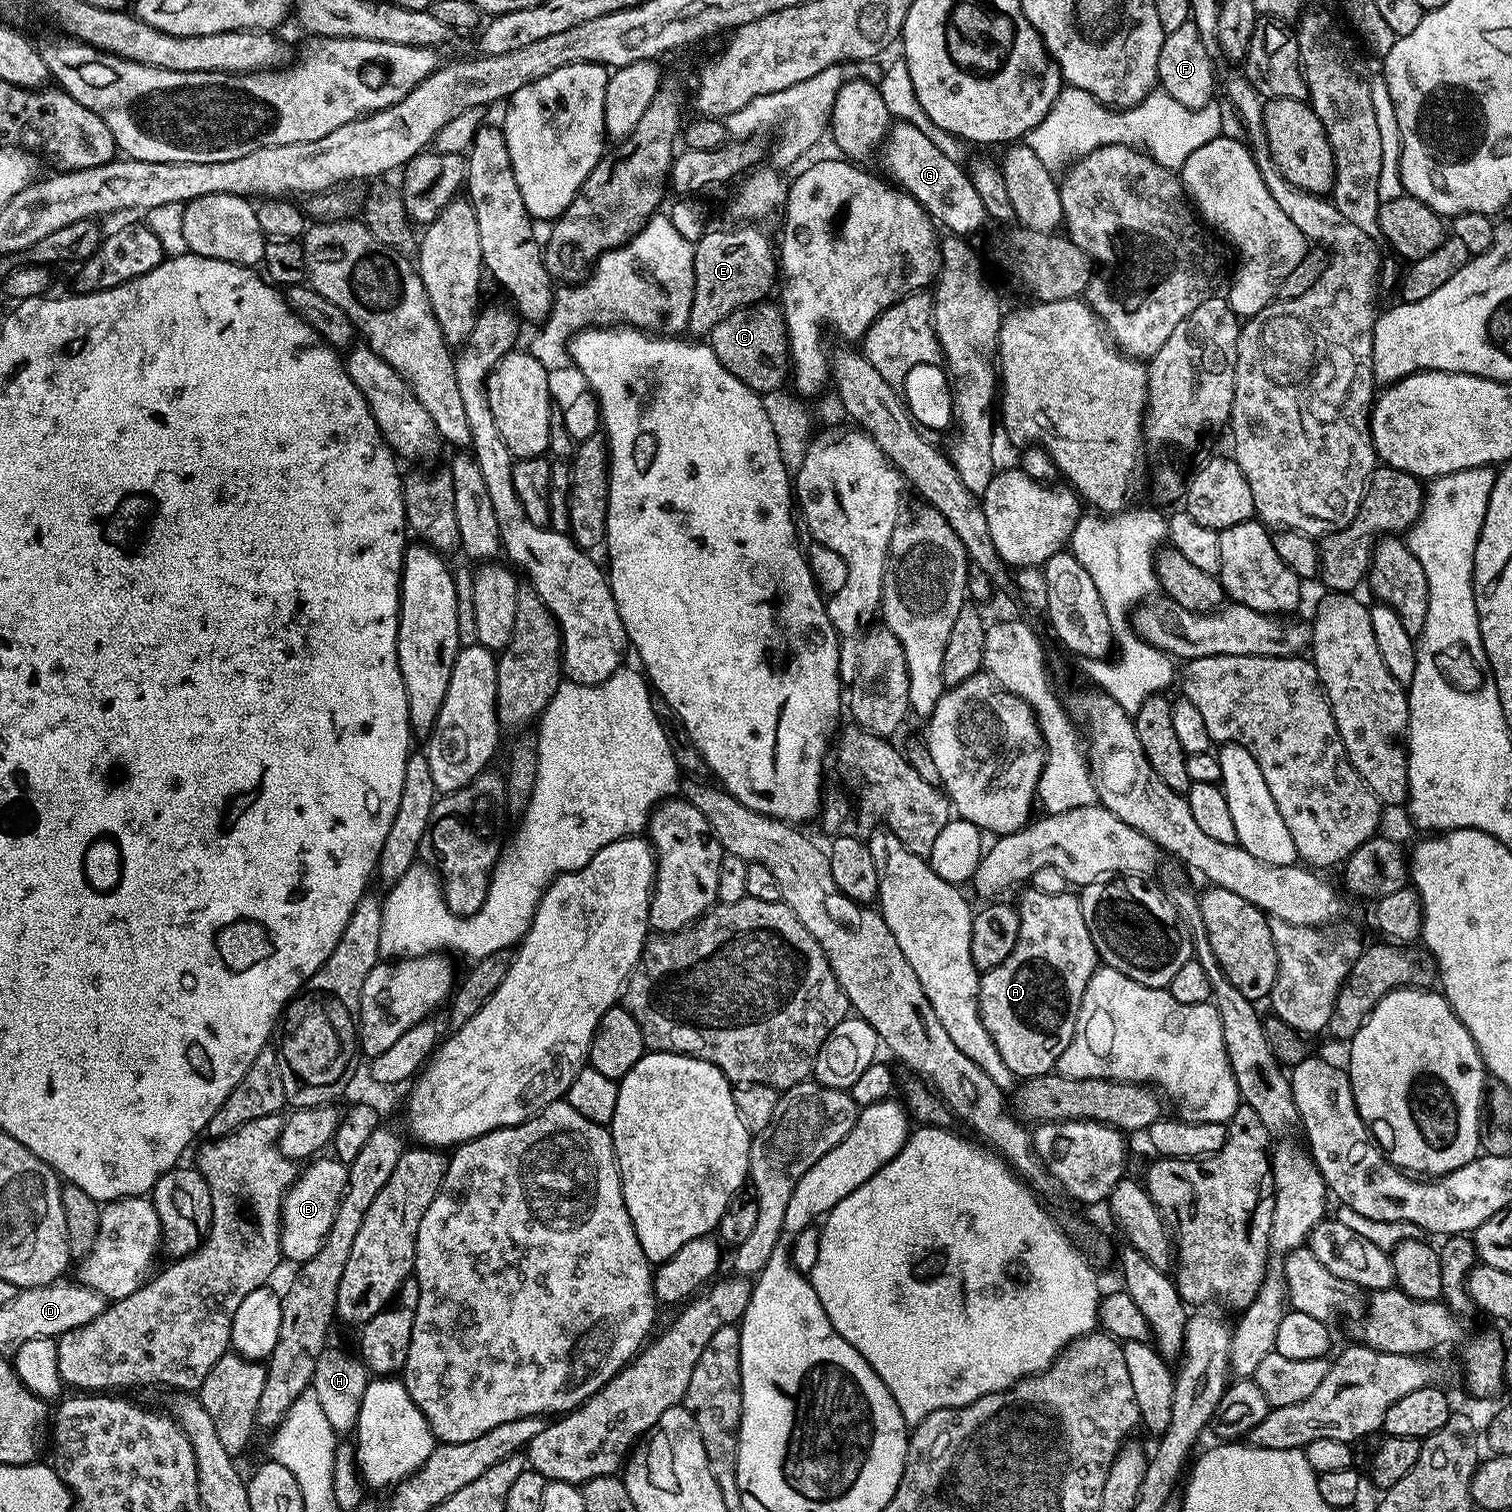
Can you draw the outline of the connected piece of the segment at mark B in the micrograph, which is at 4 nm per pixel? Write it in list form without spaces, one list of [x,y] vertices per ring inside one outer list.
[[[324,1158],[313,1159],[311,1163],[309,1163],[307,1167],[305,1167],[309,1168],[306,1169],[305,1172],[303,1169],[303,1171],[301,1171],[299,1175],[297,1175],[295,1182],[288,1188],[288,1193],[284,1195],[284,1205],[280,1207],[280,1251],[285,1261],[292,1261],[297,1266],[305,1264],[307,1260],[314,1258],[314,1254],[318,1254],[318,1250],[322,1250],[322,1242],[326,1238],[326,1234],[328,1233],[328,1230],[332,1225],[334,1214],[336,1213],[336,1210],[340,1205],[340,1200],[341,1198],[343,1198],[344,1191],[346,1190],[346,1186],[348,1185],[348,1165],[343,1164],[342,1161],[335,1158],[329,1158],[329,1160],[320,1159]]]

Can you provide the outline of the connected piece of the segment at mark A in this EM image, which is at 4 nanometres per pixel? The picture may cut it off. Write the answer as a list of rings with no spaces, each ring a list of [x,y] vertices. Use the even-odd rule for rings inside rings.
[[[1028,886],[1020,896],[1018,911],[1020,929],[1014,950],[998,966],[983,973],[980,978],[980,1019],[983,1020],[1002,1062],[1010,1066],[1013,1077],[1046,1076],[1061,1063],[1066,1046],[1076,1033],[1076,1019],[1082,1002],[1082,994],[1096,973],[1098,957],[1090,938],[1086,918],[1082,918],[1079,895],[1066,890],[1062,894],[1042,894]]]

